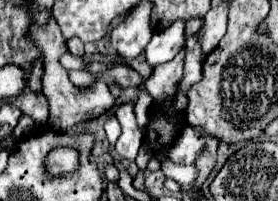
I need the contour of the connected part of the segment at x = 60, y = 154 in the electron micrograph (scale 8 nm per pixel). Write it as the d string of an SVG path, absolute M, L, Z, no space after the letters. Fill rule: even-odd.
M54 148L48 154L46 168L50 176L58 176L62 172L72 172L78 168L78 152L72 148Z

